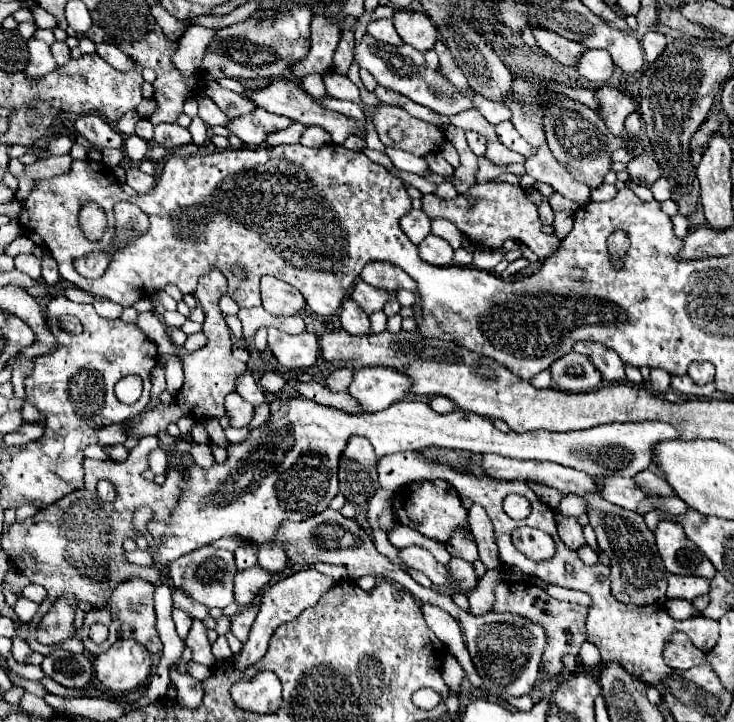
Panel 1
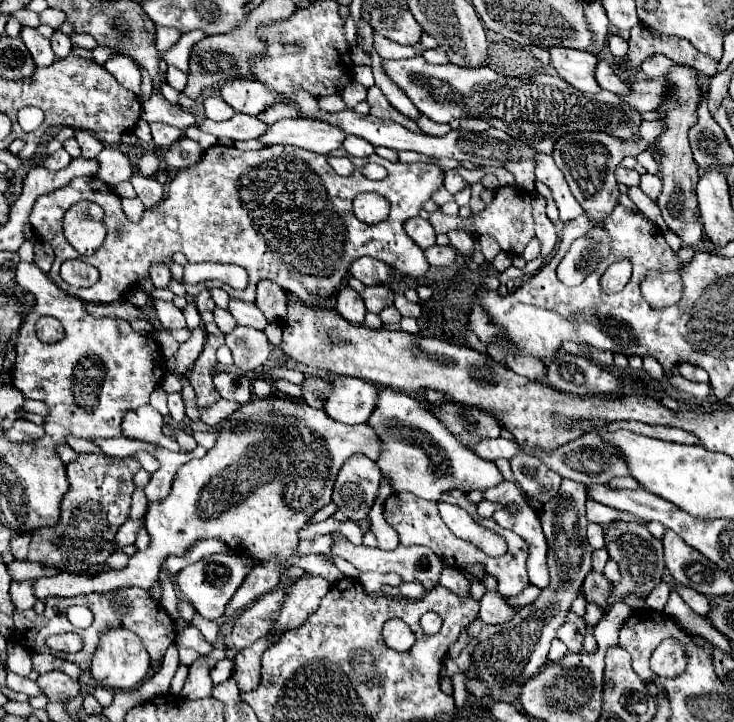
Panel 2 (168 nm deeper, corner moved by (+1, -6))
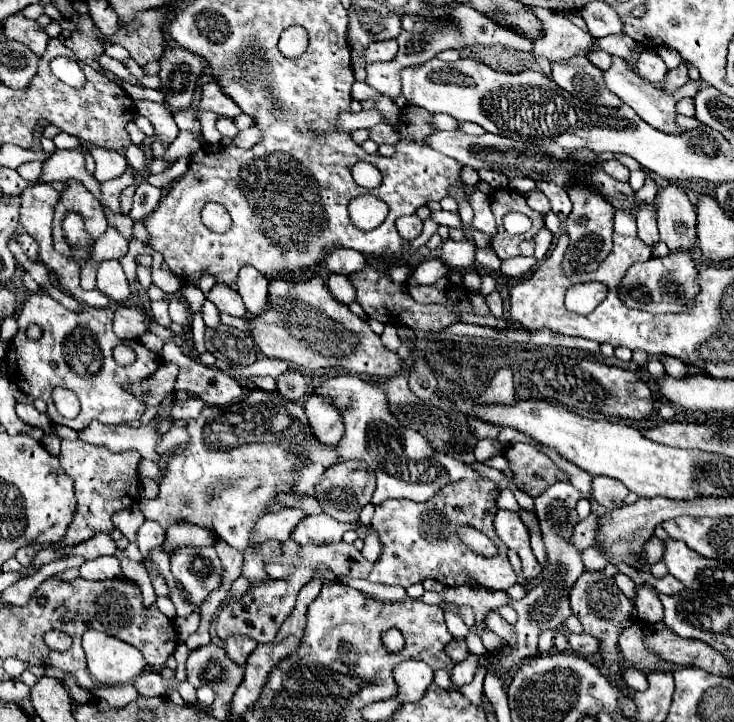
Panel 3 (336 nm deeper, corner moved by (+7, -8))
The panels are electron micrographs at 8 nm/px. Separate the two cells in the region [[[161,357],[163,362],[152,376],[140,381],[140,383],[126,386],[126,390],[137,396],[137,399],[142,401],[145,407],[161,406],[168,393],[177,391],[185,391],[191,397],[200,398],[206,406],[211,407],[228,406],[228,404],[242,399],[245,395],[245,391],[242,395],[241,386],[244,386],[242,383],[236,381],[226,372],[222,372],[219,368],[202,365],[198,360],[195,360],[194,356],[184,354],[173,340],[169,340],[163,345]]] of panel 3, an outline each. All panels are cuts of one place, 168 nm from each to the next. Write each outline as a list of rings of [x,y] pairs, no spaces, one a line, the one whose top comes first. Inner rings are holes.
[[[173,340],[163,345],[161,357],[163,362],[174,363],[179,368],[175,392],[185,391],[211,407],[228,406],[245,395],[242,383],[219,368],[202,365],[194,356],[184,354]]]
[[[161,362],[160,367],[155,373],[140,381],[140,383],[126,386],[134,396],[137,396],[139,401],[145,407],[158,407],[166,399],[168,393],[174,393],[175,381],[179,373],[179,368],[176,364],[170,362]]]

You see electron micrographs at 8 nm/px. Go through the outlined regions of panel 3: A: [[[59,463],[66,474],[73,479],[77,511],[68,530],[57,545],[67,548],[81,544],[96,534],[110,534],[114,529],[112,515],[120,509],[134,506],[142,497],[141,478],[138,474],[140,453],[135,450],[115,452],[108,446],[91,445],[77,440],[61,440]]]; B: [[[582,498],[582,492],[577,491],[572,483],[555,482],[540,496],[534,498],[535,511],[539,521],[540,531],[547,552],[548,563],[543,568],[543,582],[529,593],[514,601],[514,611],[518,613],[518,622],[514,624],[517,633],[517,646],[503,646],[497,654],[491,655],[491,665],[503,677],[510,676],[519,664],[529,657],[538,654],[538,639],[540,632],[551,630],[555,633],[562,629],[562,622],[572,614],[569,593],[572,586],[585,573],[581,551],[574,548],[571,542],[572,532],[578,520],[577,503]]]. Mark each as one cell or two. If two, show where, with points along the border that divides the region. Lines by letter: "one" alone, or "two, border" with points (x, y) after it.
A: one
B: one

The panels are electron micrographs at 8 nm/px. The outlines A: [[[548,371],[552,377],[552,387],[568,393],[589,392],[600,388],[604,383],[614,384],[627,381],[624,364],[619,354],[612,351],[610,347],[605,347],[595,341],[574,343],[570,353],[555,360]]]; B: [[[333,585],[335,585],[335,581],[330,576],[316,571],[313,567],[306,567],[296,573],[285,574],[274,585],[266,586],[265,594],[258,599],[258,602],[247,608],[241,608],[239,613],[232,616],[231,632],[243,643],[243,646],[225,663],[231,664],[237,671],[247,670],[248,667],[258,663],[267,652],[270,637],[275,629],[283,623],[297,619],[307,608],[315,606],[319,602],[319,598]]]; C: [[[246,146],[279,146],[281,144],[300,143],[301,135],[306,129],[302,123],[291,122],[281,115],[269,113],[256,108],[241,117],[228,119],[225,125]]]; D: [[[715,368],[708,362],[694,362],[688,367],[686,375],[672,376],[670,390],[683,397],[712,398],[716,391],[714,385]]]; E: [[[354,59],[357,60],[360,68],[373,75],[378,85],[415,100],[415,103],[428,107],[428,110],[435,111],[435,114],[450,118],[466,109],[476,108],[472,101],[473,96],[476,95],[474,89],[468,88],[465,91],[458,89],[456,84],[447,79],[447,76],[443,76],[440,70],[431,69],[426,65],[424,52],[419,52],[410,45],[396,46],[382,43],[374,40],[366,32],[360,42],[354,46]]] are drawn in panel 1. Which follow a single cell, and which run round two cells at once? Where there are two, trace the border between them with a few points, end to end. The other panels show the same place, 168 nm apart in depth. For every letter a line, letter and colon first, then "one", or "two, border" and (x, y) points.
A: two, border (572, 350), (584, 354), (598, 370), (604, 382)
B: two, border (258, 601), (259, 610), (249, 629), (247, 638), (242, 642)
C: two, border (291, 122), (285, 128), (270, 133), (262, 145)
D: two, border (686, 375), (698, 384), (713, 382)
E: one

